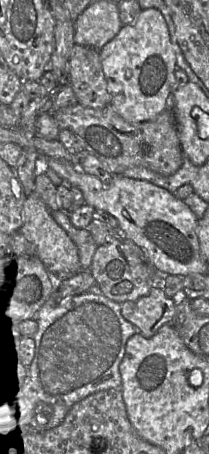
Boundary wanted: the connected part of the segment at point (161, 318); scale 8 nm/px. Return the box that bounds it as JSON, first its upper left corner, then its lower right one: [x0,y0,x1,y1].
[121,288,176,338]

